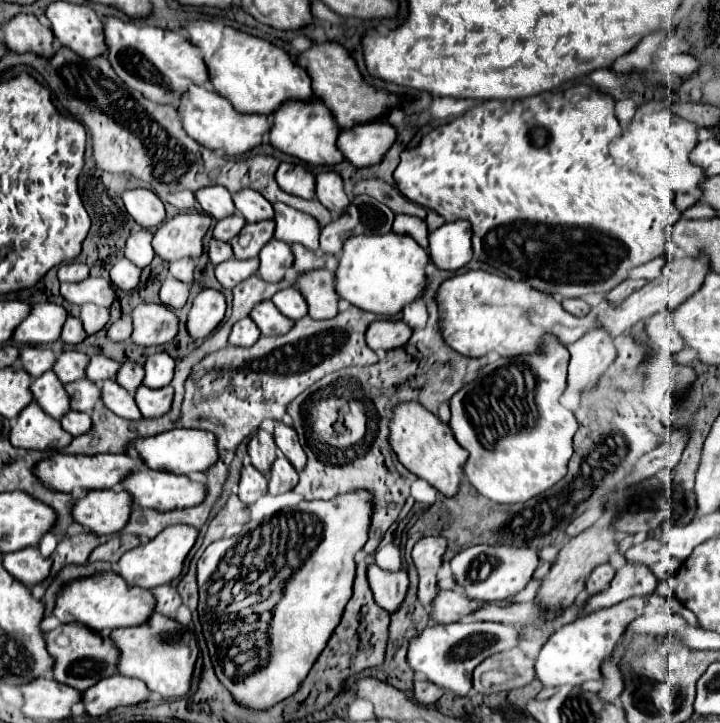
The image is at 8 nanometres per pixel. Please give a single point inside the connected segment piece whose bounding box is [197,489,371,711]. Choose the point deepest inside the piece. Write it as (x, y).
(327, 534)

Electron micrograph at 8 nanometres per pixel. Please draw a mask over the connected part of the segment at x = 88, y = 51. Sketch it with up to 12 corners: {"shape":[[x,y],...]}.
{"shape":[[57,1],[47,19],[59,43],[91,59],[107,55],[91,7]]}

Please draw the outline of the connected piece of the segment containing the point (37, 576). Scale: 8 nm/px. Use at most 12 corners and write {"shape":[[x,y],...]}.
{"shape":[[37,547],[7,553],[3,565],[21,583],[49,577],[53,561]]}

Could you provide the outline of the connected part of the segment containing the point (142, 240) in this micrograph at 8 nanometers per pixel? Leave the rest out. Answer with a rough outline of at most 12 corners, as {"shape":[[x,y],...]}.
{"shape":[[141,229],[127,241],[125,257],[145,269],[155,251],[151,231]]}

